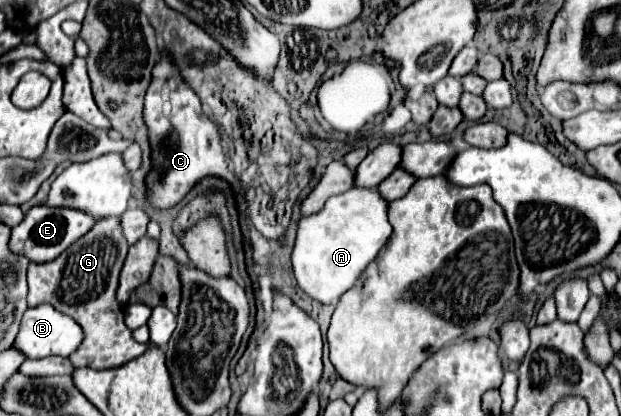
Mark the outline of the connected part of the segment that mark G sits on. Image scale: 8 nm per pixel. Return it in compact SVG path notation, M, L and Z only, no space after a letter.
M104 218L96 222L94 228L84 234L70 250L64 250L54 262L36 266L28 266L28 306L52 304L62 314L76 320L82 328L84 338L74 354L68 358L62 356L46 356L38 360L24 360L20 372L26 376L54 376L54 374L70 374L78 366L90 368L116 368L126 364L128 360L144 354L150 344L140 344L132 338L130 328L124 324L122 306L116 302L114 290L118 286L118 274L126 260L128 244L120 236L118 218Z

